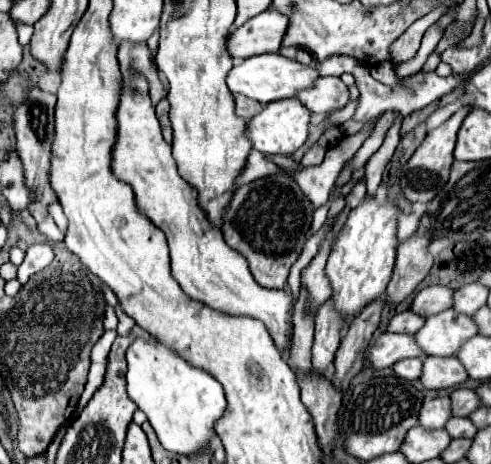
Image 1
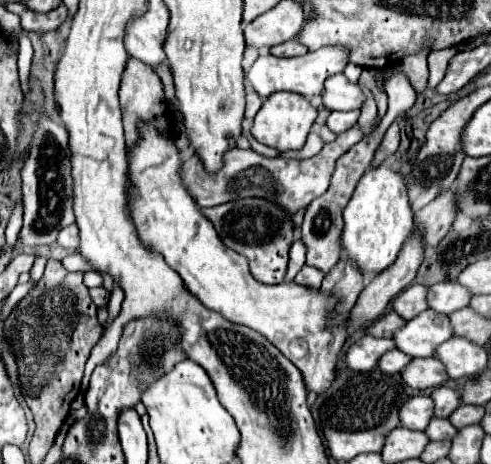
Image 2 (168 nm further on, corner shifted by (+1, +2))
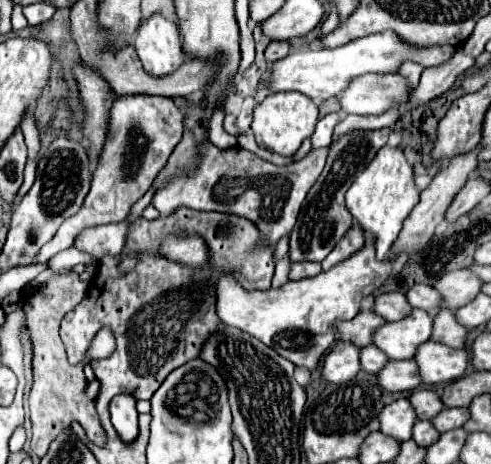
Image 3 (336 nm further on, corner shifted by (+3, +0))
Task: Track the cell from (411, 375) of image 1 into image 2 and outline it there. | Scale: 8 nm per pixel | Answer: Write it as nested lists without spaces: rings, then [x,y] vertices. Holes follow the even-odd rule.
[[[391,349],[391,351],[387,351],[387,355],[381,355],[377,367],[379,367],[383,373],[393,375],[393,373],[399,373],[409,361],[411,361],[411,357],[407,357],[405,353],[401,353],[399,349]]]

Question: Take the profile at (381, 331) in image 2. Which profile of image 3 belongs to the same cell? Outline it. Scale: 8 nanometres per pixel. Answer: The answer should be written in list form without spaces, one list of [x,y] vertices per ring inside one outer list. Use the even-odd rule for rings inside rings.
[[[357,313],[351,321],[339,321],[339,339],[341,341],[353,341],[357,347],[373,345],[373,333],[385,323],[383,317],[375,313]]]

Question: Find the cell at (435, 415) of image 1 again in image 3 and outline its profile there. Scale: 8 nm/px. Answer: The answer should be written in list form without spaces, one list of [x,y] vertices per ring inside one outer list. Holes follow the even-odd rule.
[[[401,397],[387,405],[381,411],[381,431],[397,441],[409,441],[413,433],[413,425],[417,421],[417,413],[409,399]]]

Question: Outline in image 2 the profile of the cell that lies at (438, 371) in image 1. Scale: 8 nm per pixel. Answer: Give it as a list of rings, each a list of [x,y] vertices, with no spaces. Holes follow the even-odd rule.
[[[435,357],[411,359],[409,365],[401,371],[401,379],[413,389],[433,389],[447,381],[447,373],[443,369],[443,363],[439,363]]]

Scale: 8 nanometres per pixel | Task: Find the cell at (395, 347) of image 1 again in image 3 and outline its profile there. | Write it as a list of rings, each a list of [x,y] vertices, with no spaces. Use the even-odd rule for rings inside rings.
[[[337,341],[333,345],[333,349],[329,351],[329,355],[325,357],[325,363],[323,363],[321,373],[323,373],[325,381],[329,381],[329,383],[345,383],[345,381],[353,379],[361,369],[359,353],[361,353],[361,349],[357,345]]]

